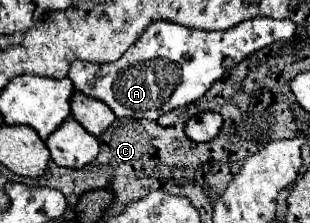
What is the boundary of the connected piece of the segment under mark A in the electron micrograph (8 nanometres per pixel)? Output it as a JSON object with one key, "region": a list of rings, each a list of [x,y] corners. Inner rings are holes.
{"region":[[[252,18],[224,32],[204,32],[160,20],[154,22],[120,60],[112,64],[88,64],[76,60],[68,78],[82,94],[106,102],[118,118],[156,120],[166,112],[200,100],[214,82],[248,54],[278,40],[292,40],[294,28],[292,20]]]}

